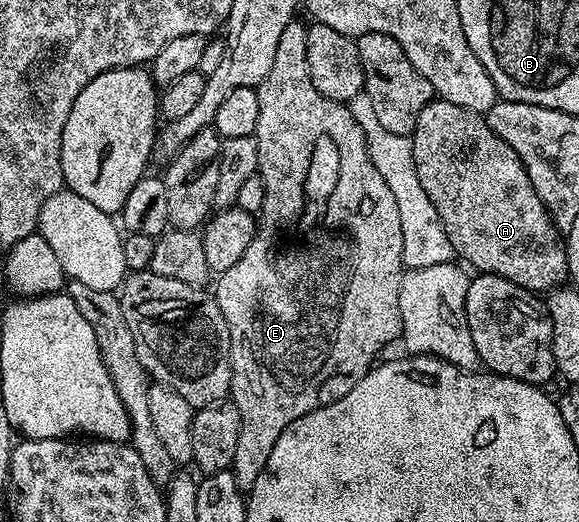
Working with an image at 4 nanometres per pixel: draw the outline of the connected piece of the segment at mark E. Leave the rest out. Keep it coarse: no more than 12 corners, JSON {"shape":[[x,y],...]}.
{"shape":[[278,39],[214,285],[250,491],[401,336],[398,203]]}

